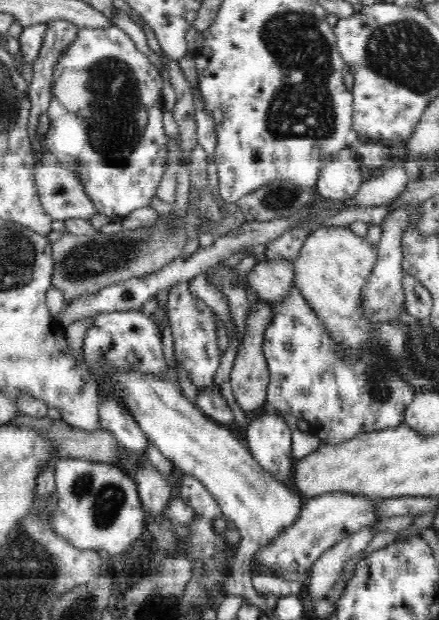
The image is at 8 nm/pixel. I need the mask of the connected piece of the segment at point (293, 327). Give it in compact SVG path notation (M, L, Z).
M293 285L289 287L289 295L283 301L273 301L275 310L271 325L265 329L263 354L269 368L269 385L264 406L281 414L291 413L299 419L309 422L310 433L321 439L323 444L337 445L345 440L353 439L360 433L398 428L404 423L407 405L415 397L415 392L399 375L393 375L390 365L377 364L369 355L354 363L345 363L337 356L332 345L332 337L324 329L320 319L312 311L311 306L300 295Z

